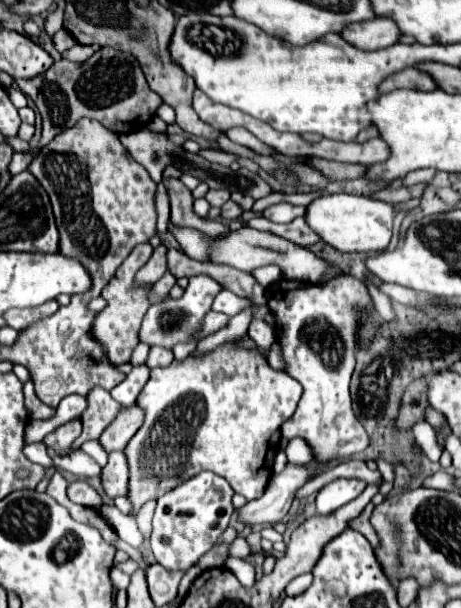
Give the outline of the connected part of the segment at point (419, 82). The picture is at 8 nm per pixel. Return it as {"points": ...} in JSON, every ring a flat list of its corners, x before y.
{"points":[[404,68,404,70,400,70,400,72,388,76,388,78,378,86,378,90,380,90,382,94,384,94,384,92,390,92,390,90,394,90,394,88,414,88,414,90,430,92,430,90,436,90,436,84,434,84,434,80,432,80,428,74,424,74,424,72,416,70,416,68]]}

